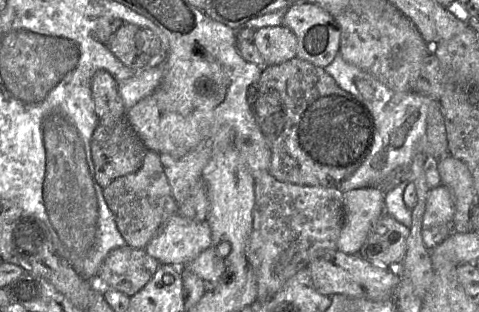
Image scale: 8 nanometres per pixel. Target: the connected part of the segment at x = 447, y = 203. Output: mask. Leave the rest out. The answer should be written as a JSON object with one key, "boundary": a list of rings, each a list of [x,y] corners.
{"boundary":[[[443,185],[434,189],[429,188],[422,216],[422,229],[450,223],[453,221],[453,216],[454,203],[449,190]]]}

